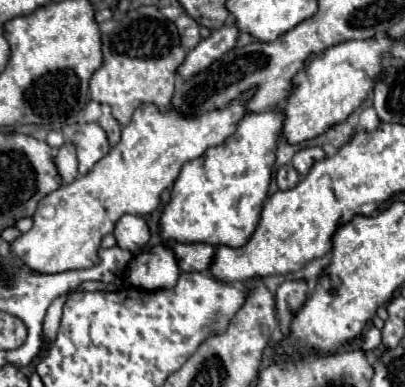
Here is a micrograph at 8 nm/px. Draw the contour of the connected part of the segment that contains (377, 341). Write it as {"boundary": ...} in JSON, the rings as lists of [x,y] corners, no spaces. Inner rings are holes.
{"boundary":[[[374,326],[365,332],[364,337],[363,350],[365,350],[365,352],[371,352],[373,348],[377,348],[381,344],[381,330]]]}

